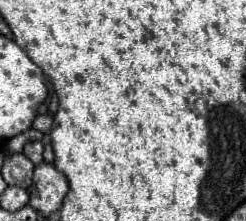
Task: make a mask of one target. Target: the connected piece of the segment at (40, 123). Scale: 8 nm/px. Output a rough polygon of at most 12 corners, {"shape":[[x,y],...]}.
{"shape":[[38,115],[32,127],[44,134],[50,132],[53,116]]}

